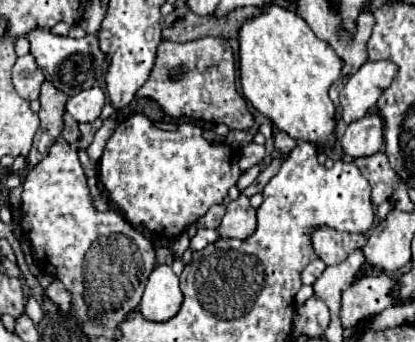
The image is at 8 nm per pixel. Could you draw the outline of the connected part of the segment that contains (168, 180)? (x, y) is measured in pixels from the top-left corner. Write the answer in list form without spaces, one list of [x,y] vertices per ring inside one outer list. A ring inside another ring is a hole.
[[[134,113],[126,121],[118,123],[118,129],[114,129],[110,141],[106,143],[104,155],[100,159],[100,183],[104,185],[110,203],[122,209],[132,225],[142,225],[166,237],[178,237],[212,205],[224,203],[228,189],[234,187],[240,179],[238,161],[240,155],[232,147],[222,143],[208,143],[196,123],[180,123],[178,129],[164,131],[156,127],[146,115]]]

